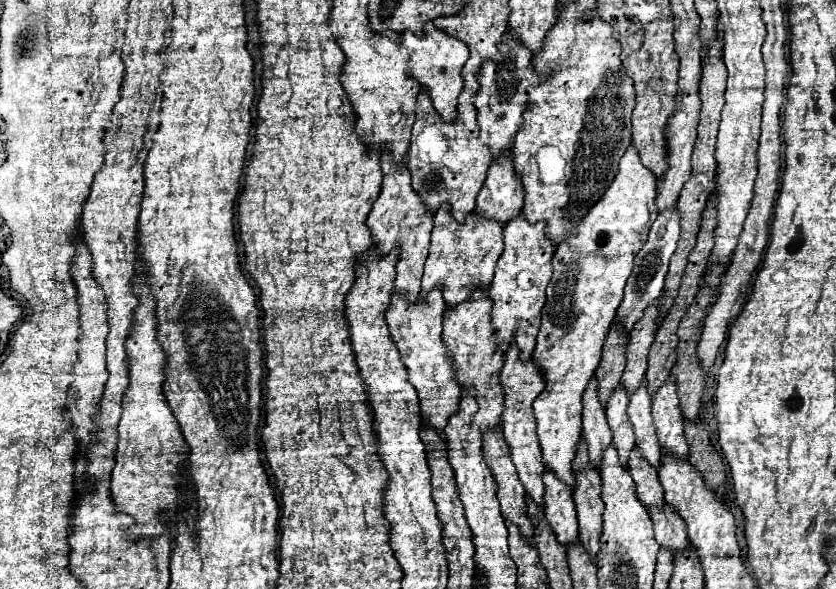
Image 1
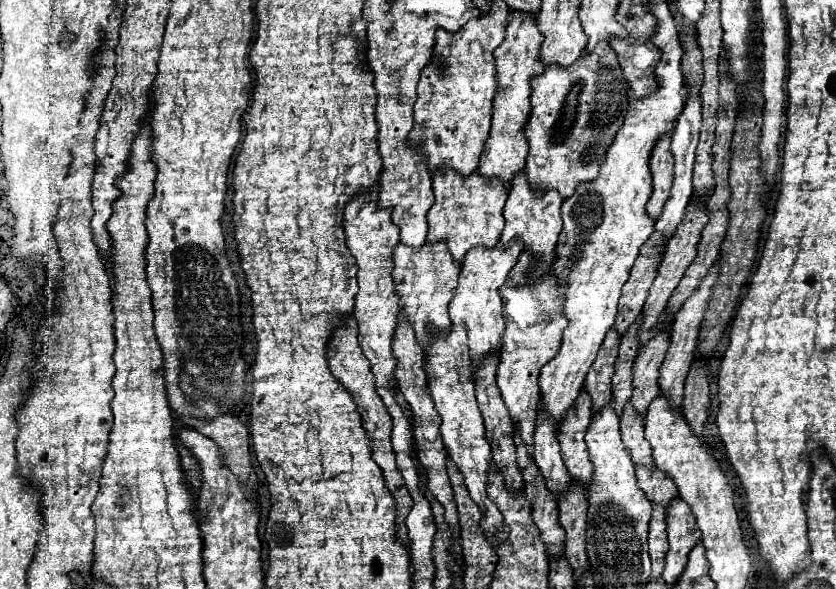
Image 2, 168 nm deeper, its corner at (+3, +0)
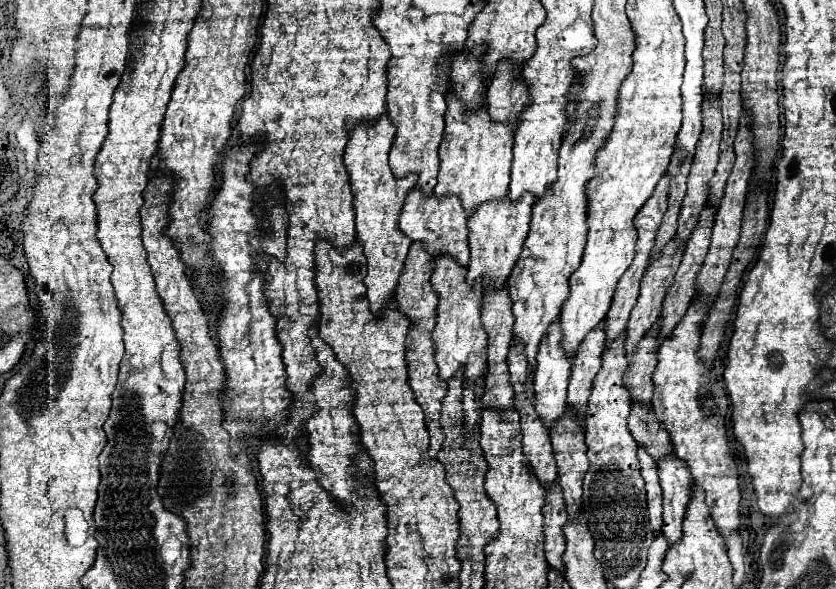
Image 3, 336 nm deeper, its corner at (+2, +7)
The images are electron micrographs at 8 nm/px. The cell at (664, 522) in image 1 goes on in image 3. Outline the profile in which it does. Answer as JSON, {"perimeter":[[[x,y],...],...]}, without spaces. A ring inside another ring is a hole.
{"perimeter":[[[632,400],[628,426],[630,426],[634,440],[642,444],[654,460],[674,450],[670,444],[670,434],[666,432],[666,428],[662,428],[662,420],[654,416],[652,408],[642,408],[642,404],[634,404]]]}

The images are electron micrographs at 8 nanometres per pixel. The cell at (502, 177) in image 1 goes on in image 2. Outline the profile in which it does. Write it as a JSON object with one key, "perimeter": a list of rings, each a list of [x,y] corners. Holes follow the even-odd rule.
{"perimeter":[[[515,11],[511,15],[511,21],[507,25],[507,35],[505,41],[495,49],[495,61],[497,61],[497,83],[499,91],[495,93],[493,99],[493,123],[491,123],[491,133],[485,143],[485,151],[481,153],[479,161],[479,175],[495,181],[499,179],[503,187],[509,191],[511,181],[523,171],[525,167],[525,157],[527,157],[527,139],[523,135],[523,127],[527,123],[527,115],[531,111],[529,105],[529,95],[531,95],[531,85],[529,79],[539,75],[545,65],[541,63],[541,43],[543,35],[537,27],[537,17],[533,13],[523,13]]]}

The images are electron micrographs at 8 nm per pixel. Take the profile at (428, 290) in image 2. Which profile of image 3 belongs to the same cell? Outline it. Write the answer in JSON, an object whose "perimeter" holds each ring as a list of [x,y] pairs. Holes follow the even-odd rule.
{"perimeter":[[[416,186],[410,190],[410,196],[406,198],[402,214],[400,214],[400,230],[406,236],[410,236],[410,240],[422,240],[426,244],[426,250],[432,256],[446,252],[464,266],[470,260],[466,222],[468,222],[468,216],[462,208],[462,202],[458,200],[458,196],[442,196],[442,200],[438,200],[438,196],[424,198]]]}

